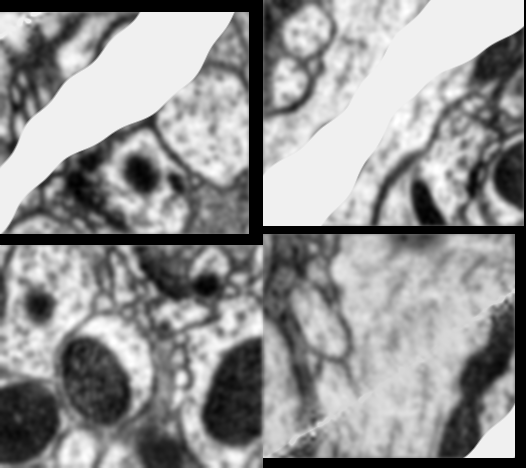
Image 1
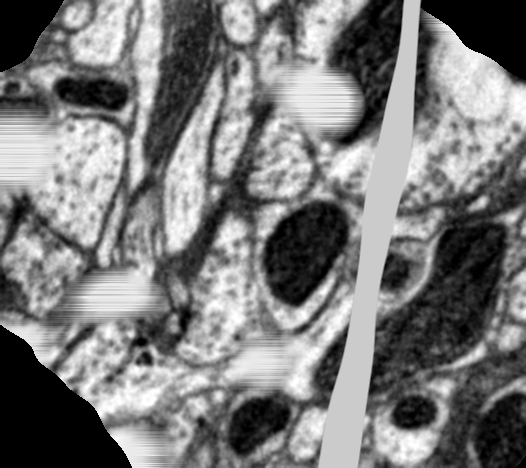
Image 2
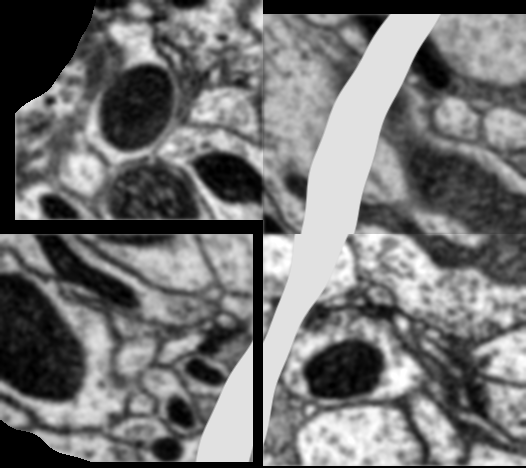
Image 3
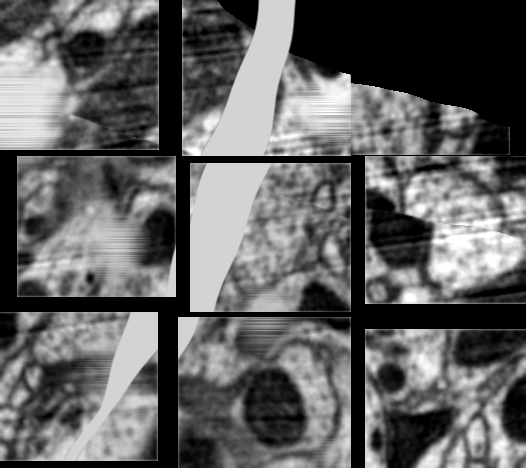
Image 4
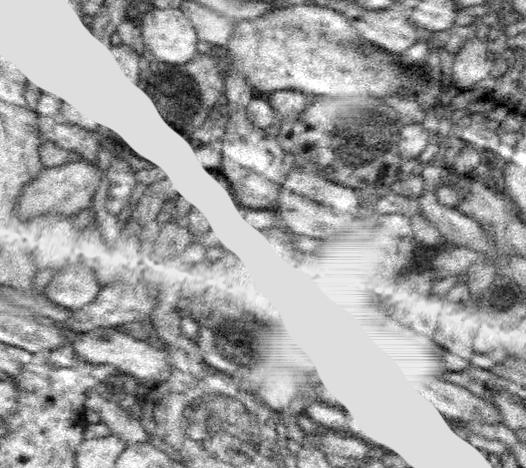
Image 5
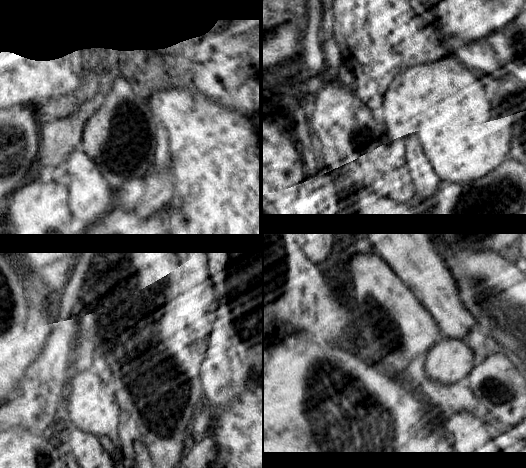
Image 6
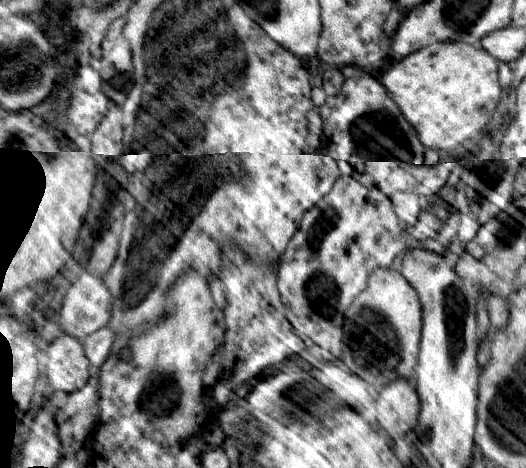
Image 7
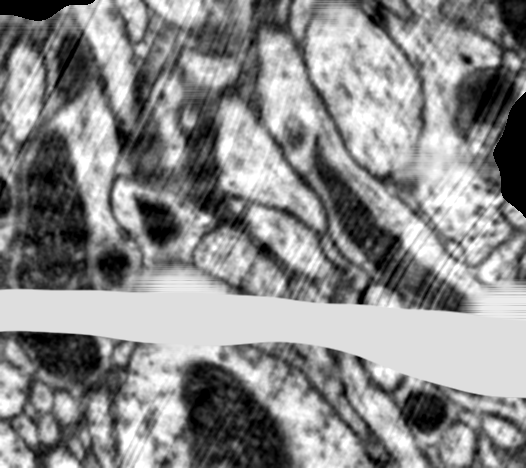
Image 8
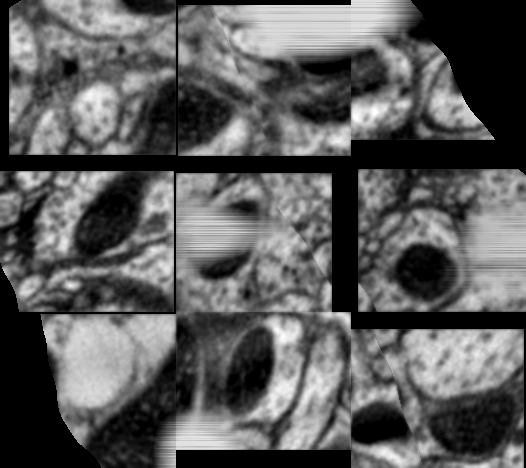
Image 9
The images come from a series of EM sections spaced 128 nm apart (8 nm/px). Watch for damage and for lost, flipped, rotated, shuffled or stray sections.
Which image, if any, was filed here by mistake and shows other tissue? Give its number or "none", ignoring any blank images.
5

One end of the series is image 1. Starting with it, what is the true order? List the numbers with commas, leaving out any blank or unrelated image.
1, 3, 7, 4, 9, 6, 2, 8

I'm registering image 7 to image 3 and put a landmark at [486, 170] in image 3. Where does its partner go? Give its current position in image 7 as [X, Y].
[138, 111]

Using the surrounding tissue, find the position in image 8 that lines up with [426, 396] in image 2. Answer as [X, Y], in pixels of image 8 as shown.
[1, 211]

